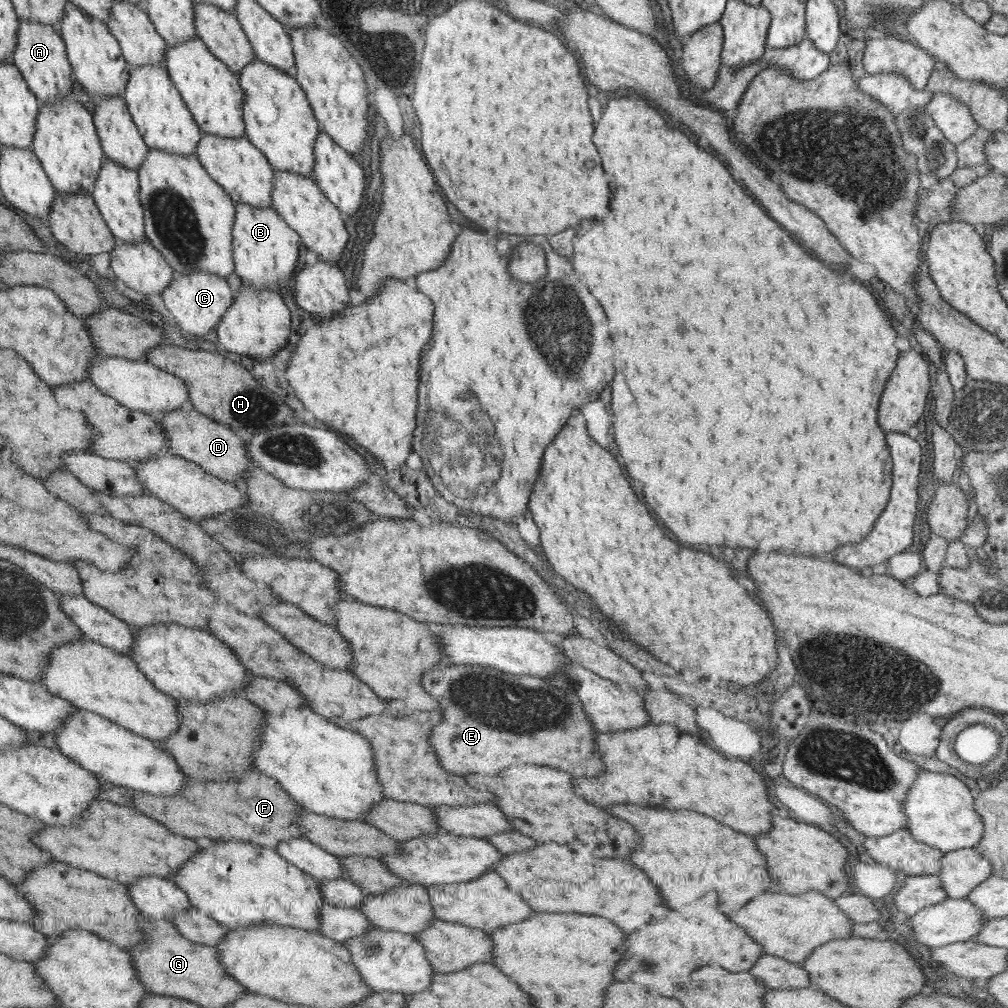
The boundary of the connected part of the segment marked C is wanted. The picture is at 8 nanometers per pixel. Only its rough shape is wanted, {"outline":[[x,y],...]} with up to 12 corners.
{"outline":[[174,274],[161,294],[188,337],[201,340],[232,305],[224,277]]}

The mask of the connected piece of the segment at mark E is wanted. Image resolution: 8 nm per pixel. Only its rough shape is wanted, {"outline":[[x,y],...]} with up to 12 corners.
{"outline":[[442,661],[430,744],[454,775],[603,774],[571,692]]}

